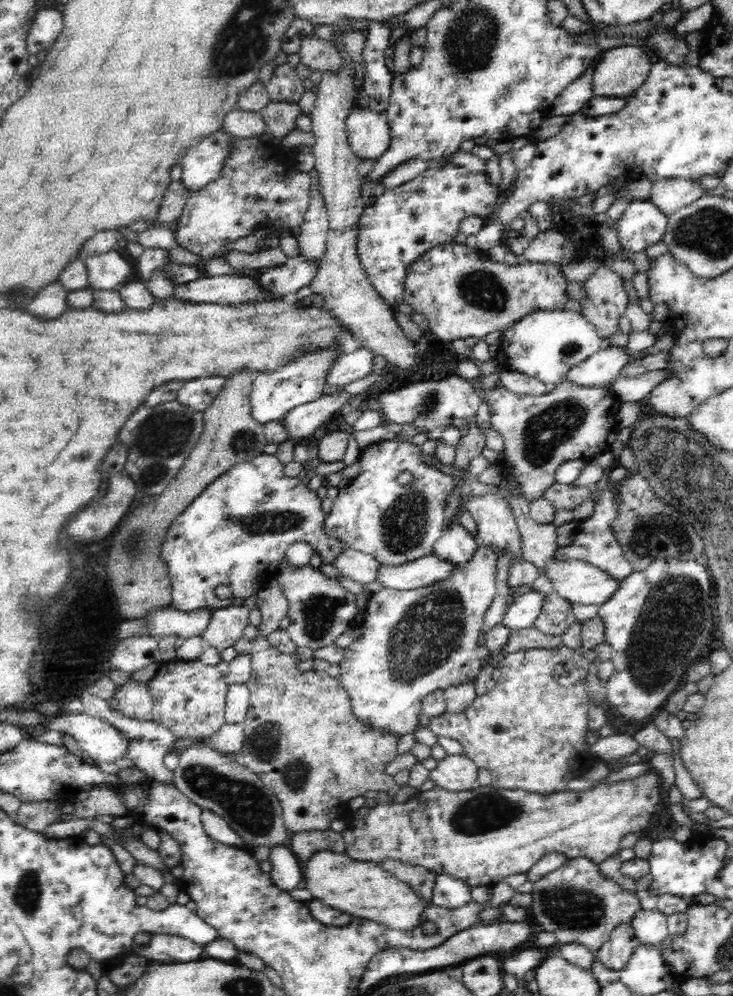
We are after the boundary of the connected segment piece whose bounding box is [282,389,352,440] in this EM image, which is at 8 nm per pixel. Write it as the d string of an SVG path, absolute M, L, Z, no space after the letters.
M338 389L335 393L322 395L318 400L293 408L282 418L287 433L300 440L311 437L318 428L339 413L351 397L350 393Z

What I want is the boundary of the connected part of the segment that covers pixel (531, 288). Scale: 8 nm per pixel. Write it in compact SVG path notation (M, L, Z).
M442 243L428 250L414 263L406 268L406 278L403 280L404 300L410 304L413 312L422 314L427 319L428 333L432 338L441 341L465 339L469 336L485 338L490 332L503 333L515 326L523 316L540 309L564 311L566 302L571 298L566 293L568 279L564 277L560 265L553 263L534 263L508 265L505 262L493 262L487 252L474 250L457 243Z

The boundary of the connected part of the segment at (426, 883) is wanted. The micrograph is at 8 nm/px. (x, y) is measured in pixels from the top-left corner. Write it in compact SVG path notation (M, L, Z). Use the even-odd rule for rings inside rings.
M386 858L380 862L384 870L389 871L390 874L396 875L402 882L408 883L413 890L420 894L420 897L424 897L424 901L430 902L432 898L432 890L434 890L434 882L437 874L422 868L421 866L414 866L413 864L406 864L393 858Z

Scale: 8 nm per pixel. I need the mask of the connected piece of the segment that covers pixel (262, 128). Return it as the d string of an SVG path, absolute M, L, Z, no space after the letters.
M236 108L225 116L221 131L227 132L230 136L236 136L236 138L250 138L259 137L268 129L261 111L244 112Z

